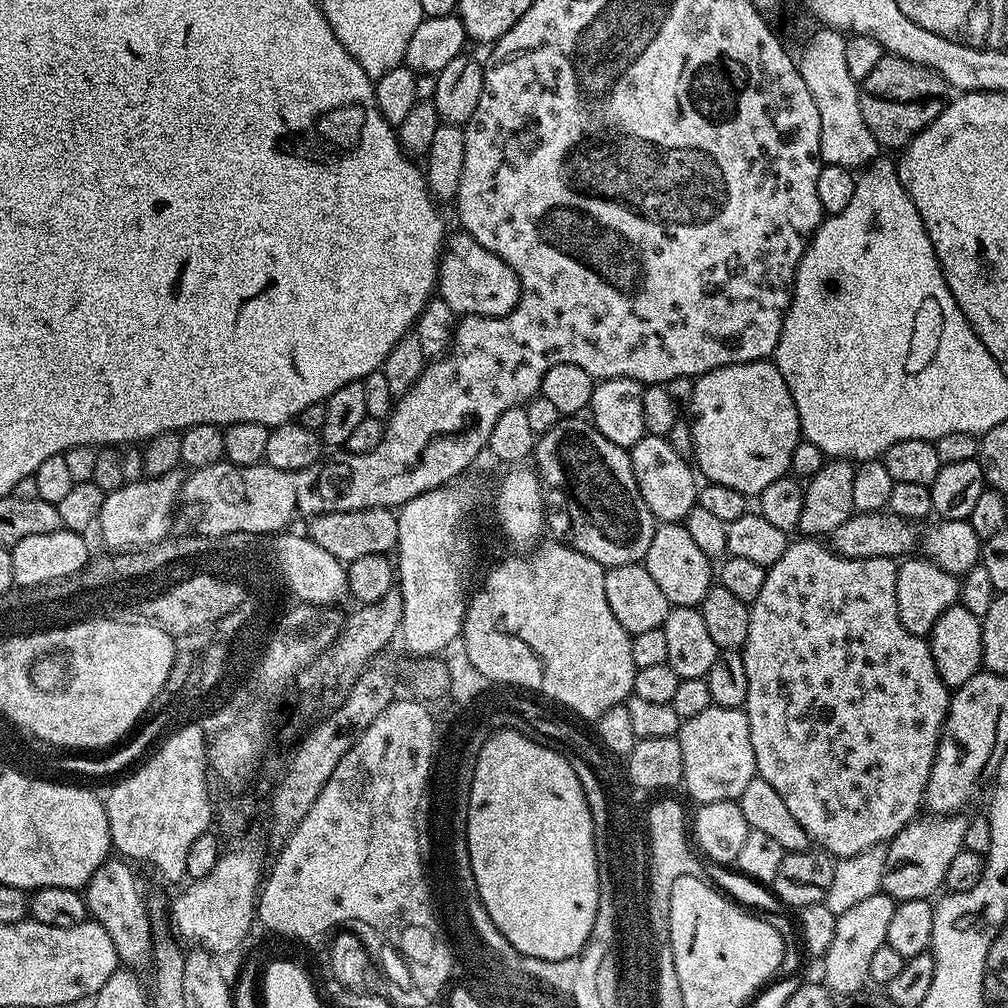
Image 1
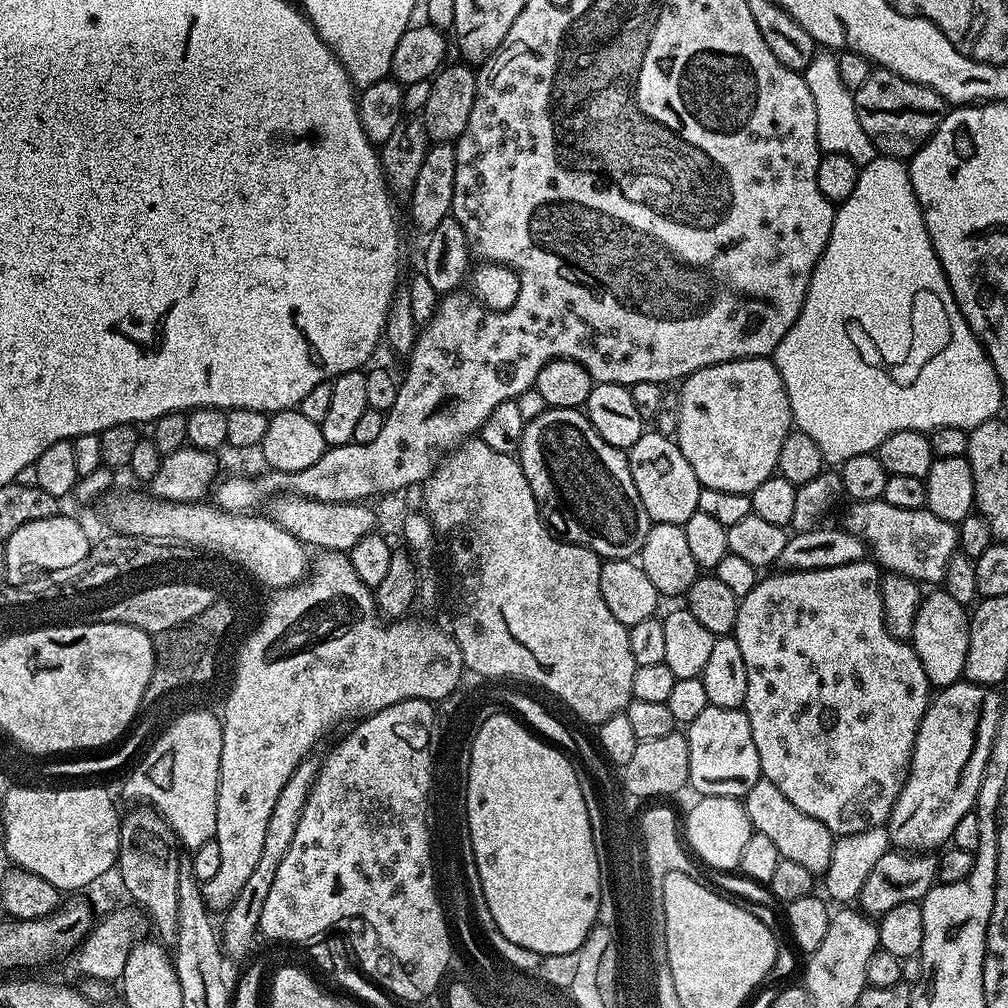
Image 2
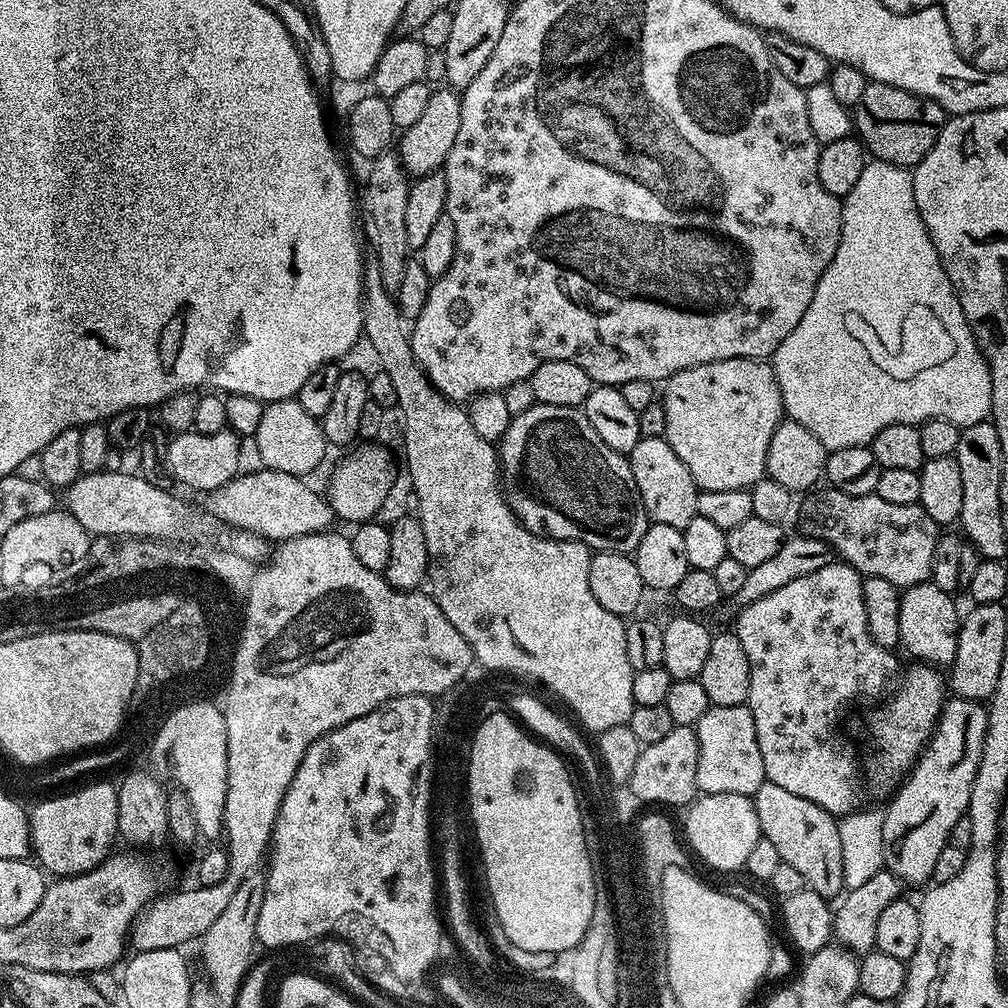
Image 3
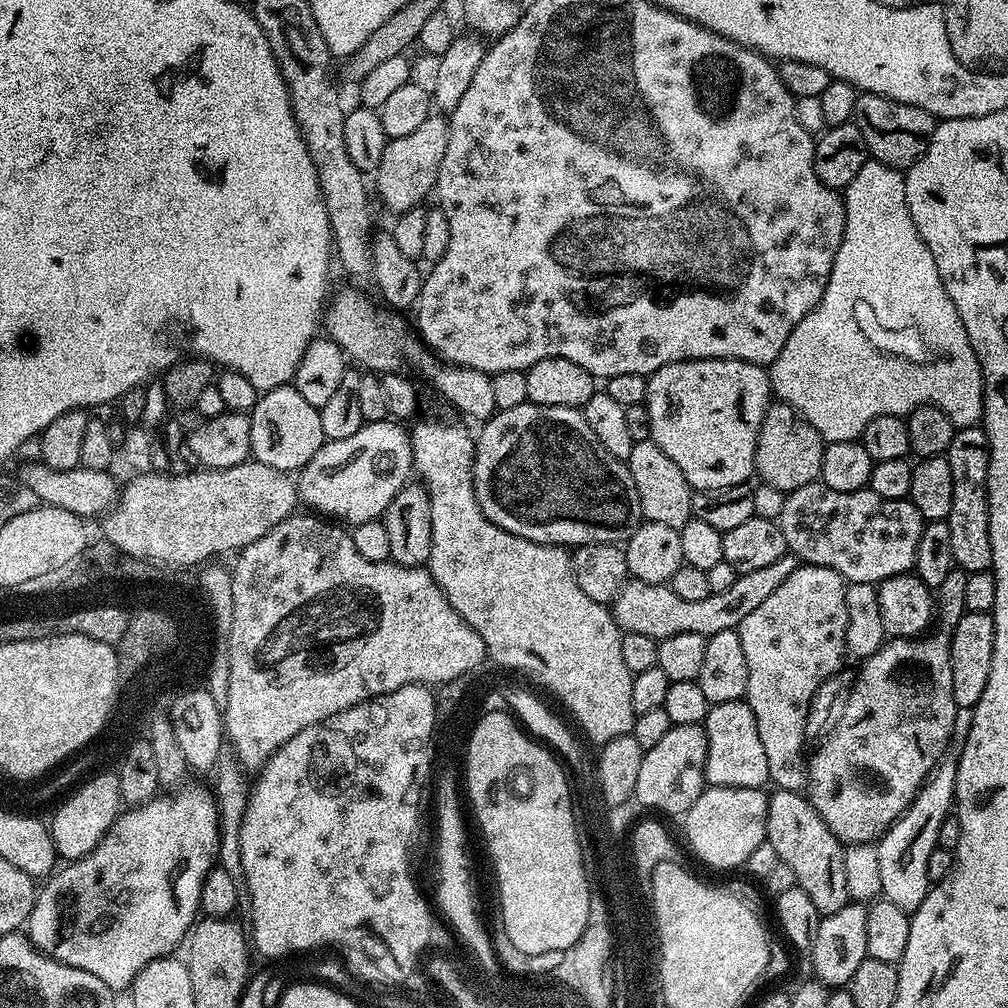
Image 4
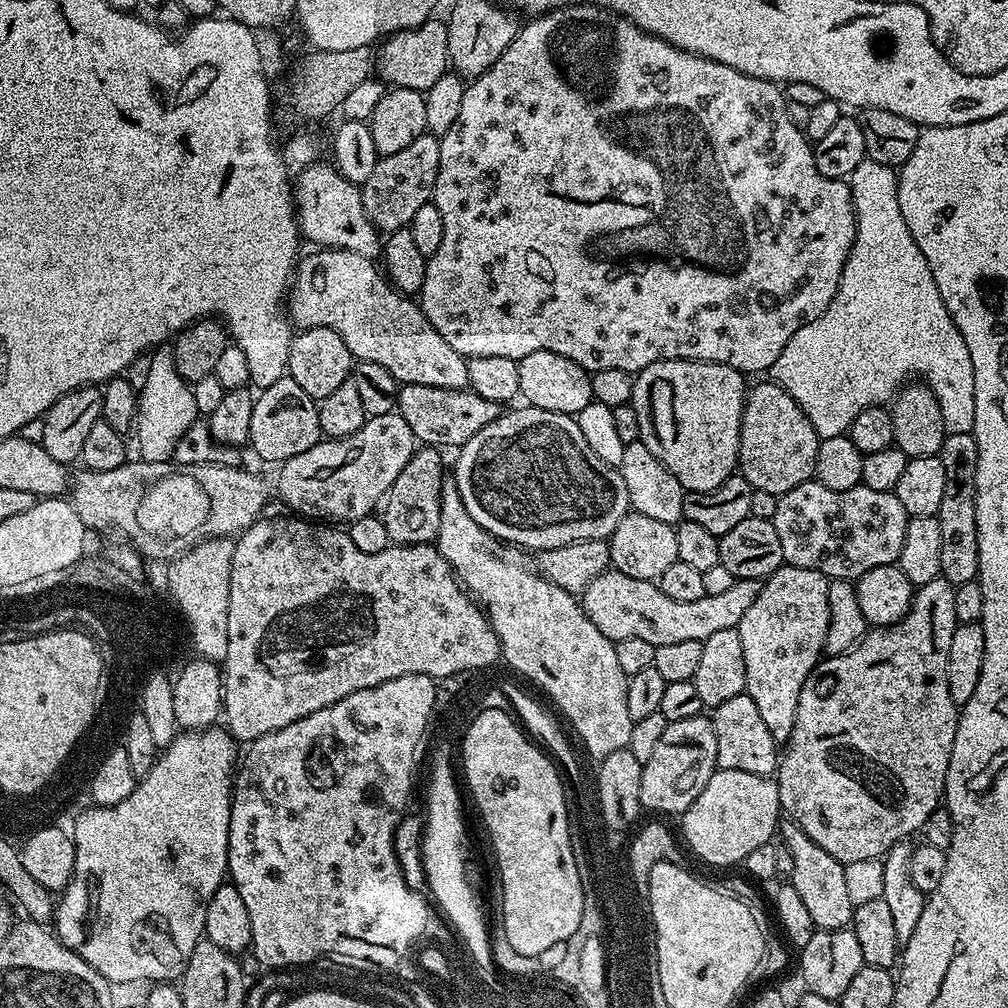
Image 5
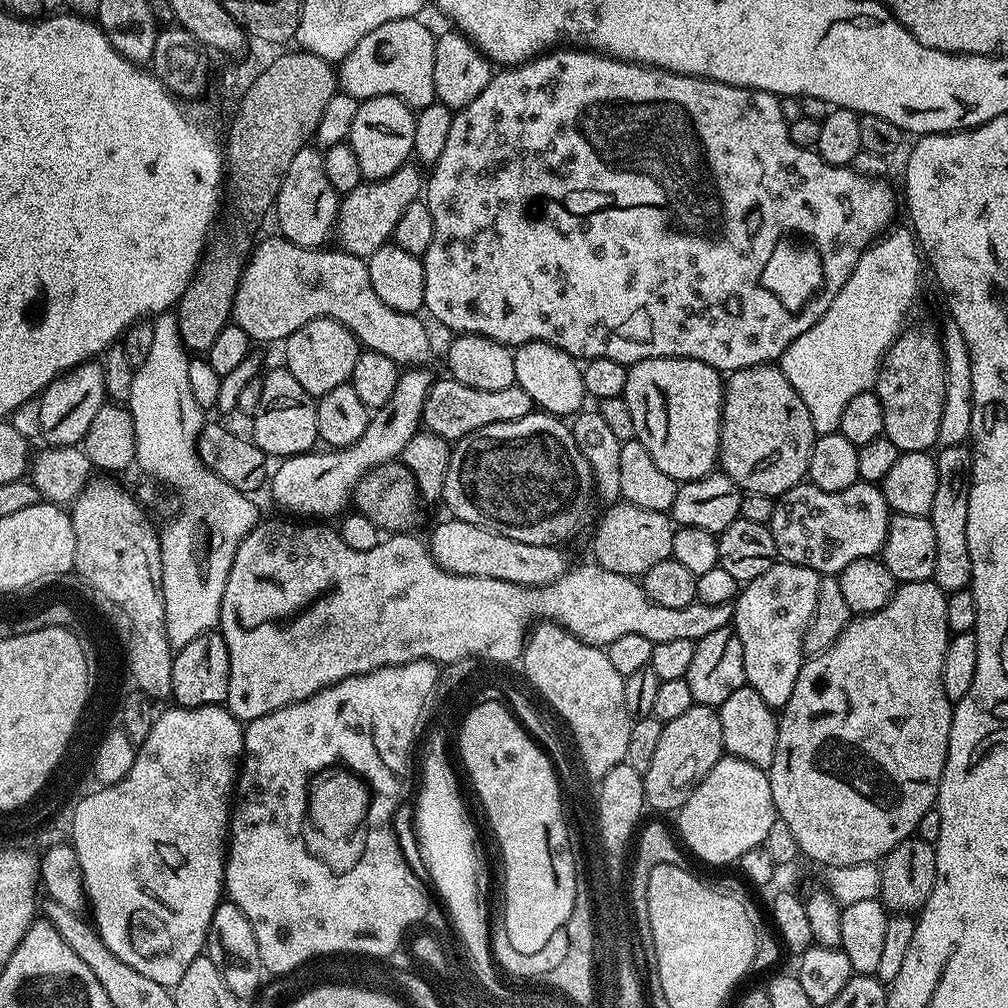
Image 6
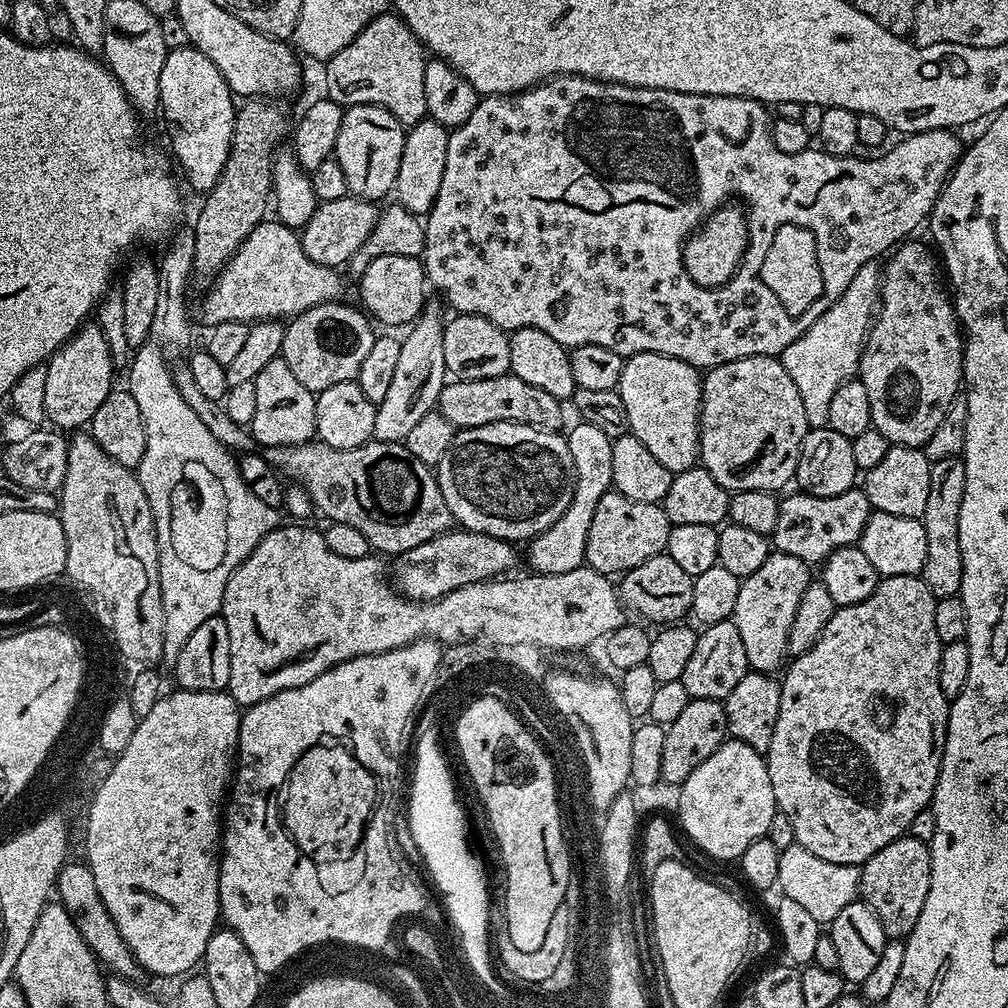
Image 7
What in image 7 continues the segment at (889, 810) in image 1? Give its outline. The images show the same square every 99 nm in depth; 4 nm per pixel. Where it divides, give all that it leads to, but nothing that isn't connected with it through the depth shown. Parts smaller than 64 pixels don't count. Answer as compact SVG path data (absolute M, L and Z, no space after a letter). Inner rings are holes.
M773 551L766 562L754 570L754 574L741 579L738 602L734 605L731 620L734 626L738 626L738 635L742 637L751 671L776 674L785 667L790 628L794 626L802 594L806 594L806 586L814 579L813 573L808 572L811 572L810 566L802 562L802 558Z

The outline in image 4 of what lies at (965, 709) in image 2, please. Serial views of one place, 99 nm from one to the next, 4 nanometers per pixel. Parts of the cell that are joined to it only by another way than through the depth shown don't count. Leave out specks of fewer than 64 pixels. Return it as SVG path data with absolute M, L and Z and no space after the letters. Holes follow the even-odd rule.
M945 758L928 775L914 802L910 802L907 810L884 831L876 844L882 896L894 902L898 910L911 914L922 906L922 898L926 898L930 887L930 854L938 846L938 830L942 830L942 822L953 811L955 799L956 762L955 759Z

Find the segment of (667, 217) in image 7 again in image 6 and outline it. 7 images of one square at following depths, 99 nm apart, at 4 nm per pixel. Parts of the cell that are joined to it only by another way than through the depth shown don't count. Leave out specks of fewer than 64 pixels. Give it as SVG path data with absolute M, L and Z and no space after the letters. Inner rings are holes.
M560 46L539 56L533 56L522 64L497 71L486 90L482 90L482 94L478 94L478 98L474 98L470 106L459 109L453 115L450 134L446 137L445 148L442 149L442 158L438 158L438 162L431 165L432 177L429 175L426 180L426 203L430 210L430 218L434 218L434 238L422 258L426 274L426 312L429 312L438 323L445 324L452 334L482 335L507 346L519 346L526 342L541 340L566 350L584 362L594 358L614 358L614 362L631 366L640 360L677 356L683 360L706 362L706 366L714 366L722 374L731 374L750 366L779 361L790 342L794 342L798 334L806 334L806 330L810 330L810 326L814 326L814 322L818 322L818 318L822 318L822 314L830 310L830 302L834 302L838 290L846 286L846 278L850 278L854 266L858 266L858 258L862 258L864 251L891 225L888 223L896 216L896 200L898 204L897 193L895 196L891 186L883 184L883 179L869 178L851 166L830 166L813 149L803 148L794 143L790 138L789 124L782 116L780 99L781 97L766 90L730 86L726 82L707 80L704 76L683 76L661 68L649 68L646 64L630 64L626 60L613 60L610 56L591 50L581 50L576 46Z

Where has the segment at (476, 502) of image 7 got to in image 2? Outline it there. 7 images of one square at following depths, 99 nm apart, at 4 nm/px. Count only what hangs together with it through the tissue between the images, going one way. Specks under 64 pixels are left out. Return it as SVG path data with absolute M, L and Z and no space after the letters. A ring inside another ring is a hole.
M547 407L542 414L527 421L524 437L520 439L518 459L549 528L560 530L564 524L571 543L581 544L601 558L627 560L639 553L646 542L650 521L646 506L642 506L642 498L638 498L634 478L630 478L627 455L603 440L581 409Z

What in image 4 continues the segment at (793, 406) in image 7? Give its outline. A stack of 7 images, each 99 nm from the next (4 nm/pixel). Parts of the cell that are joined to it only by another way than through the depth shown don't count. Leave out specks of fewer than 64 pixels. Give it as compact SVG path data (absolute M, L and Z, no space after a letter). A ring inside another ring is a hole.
M776 402L769 407L756 443L755 475L763 483L782 490L785 494L798 490L798 486L814 484L820 480L822 454L826 441L805 420L800 419L796 409L783 402Z

